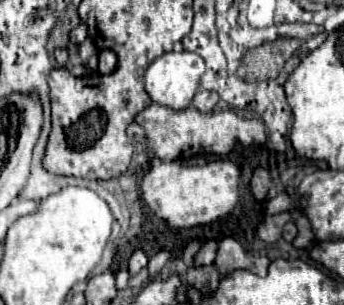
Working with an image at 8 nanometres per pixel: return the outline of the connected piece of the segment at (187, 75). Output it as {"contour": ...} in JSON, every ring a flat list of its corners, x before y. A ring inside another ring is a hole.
{"contour":[[172,50,172,52,162,54,148,66,148,70,144,74,144,86,156,104,164,104,174,110,182,110,182,108,190,106,190,102,198,90,202,74,204,74,204,60,198,54,192,54,188,50,182,50,182,52]]}

